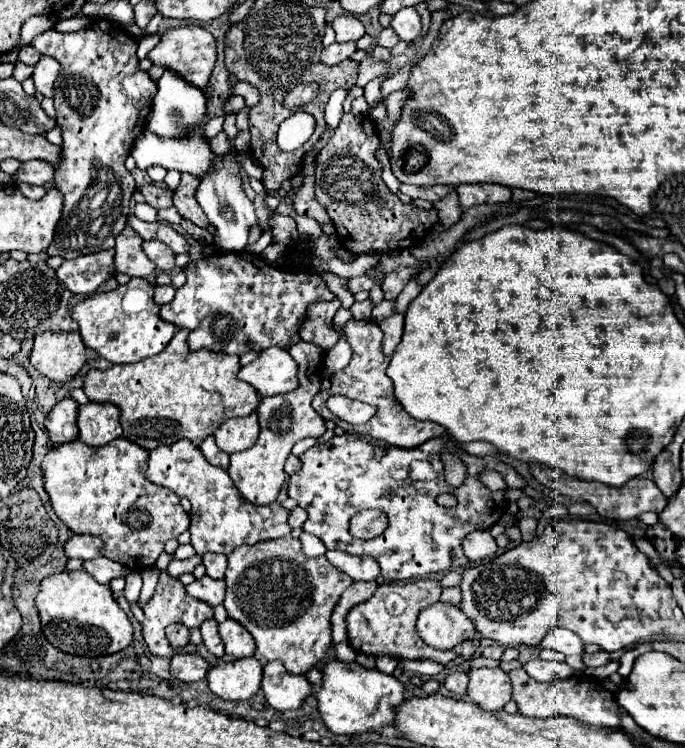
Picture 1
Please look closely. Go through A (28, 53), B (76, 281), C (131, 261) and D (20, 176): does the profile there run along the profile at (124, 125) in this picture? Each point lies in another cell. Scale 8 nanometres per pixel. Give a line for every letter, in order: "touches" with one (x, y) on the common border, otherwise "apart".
A: touches (39, 52)
B: touches (89, 253)
C: touches (118, 234)
D: touches (53, 175)

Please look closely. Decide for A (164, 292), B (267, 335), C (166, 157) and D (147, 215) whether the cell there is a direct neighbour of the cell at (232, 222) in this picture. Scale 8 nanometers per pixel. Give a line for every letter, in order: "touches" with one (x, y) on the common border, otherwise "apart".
A: apart
B: touches (232, 250)
C: touches (213, 171)
D: apart

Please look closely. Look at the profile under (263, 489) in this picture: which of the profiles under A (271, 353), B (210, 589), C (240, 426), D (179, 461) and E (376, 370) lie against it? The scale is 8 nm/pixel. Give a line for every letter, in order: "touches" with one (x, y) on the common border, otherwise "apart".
A: touches (296, 377)
B: apart
C: touches (257, 435)
D: touches (243, 497)
E: touches (315, 409)

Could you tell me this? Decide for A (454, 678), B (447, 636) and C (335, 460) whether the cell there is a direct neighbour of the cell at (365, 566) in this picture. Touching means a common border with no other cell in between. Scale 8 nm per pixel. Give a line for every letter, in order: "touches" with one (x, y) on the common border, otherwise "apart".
A: apart
B: apart
C: touches (360, 555)

